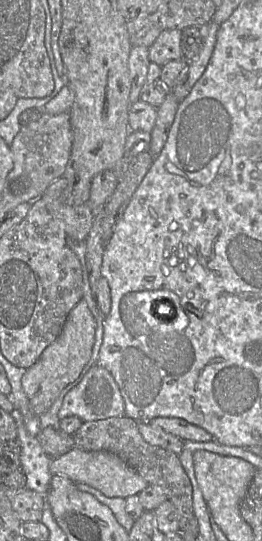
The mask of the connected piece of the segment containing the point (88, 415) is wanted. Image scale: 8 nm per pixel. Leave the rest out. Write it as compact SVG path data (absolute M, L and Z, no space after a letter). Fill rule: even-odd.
M94 365L64 397L58 418L76 416L83 422L124 416L125 404L111 373Z

